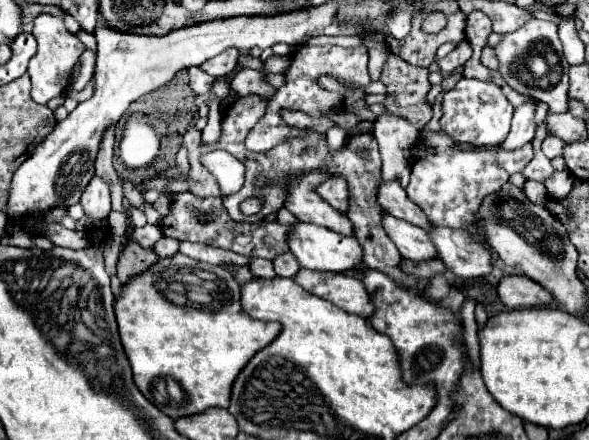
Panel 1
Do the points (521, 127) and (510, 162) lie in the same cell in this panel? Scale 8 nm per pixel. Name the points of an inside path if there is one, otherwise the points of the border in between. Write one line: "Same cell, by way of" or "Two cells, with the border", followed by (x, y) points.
Two cells, with the border (501, 148), (505, 150), (514, 150), (520, 148), (521, 146), (524, 146), (526, 143), (532, 142)

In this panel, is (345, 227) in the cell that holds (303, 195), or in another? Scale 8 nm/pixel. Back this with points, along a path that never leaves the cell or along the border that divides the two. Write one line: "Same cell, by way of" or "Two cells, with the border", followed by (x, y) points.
Same cell, by way of (304, 207), (329, 215)

